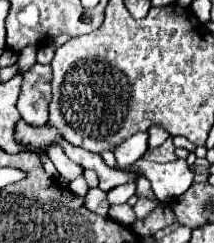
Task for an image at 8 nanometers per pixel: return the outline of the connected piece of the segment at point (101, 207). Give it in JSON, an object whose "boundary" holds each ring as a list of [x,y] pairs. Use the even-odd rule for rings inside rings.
{"boundary":[[[90,187],[88,195],[86,195],[86,207],[102,217],[108,217],[108,201],[106,201],[106,193],[98,187]]]}

